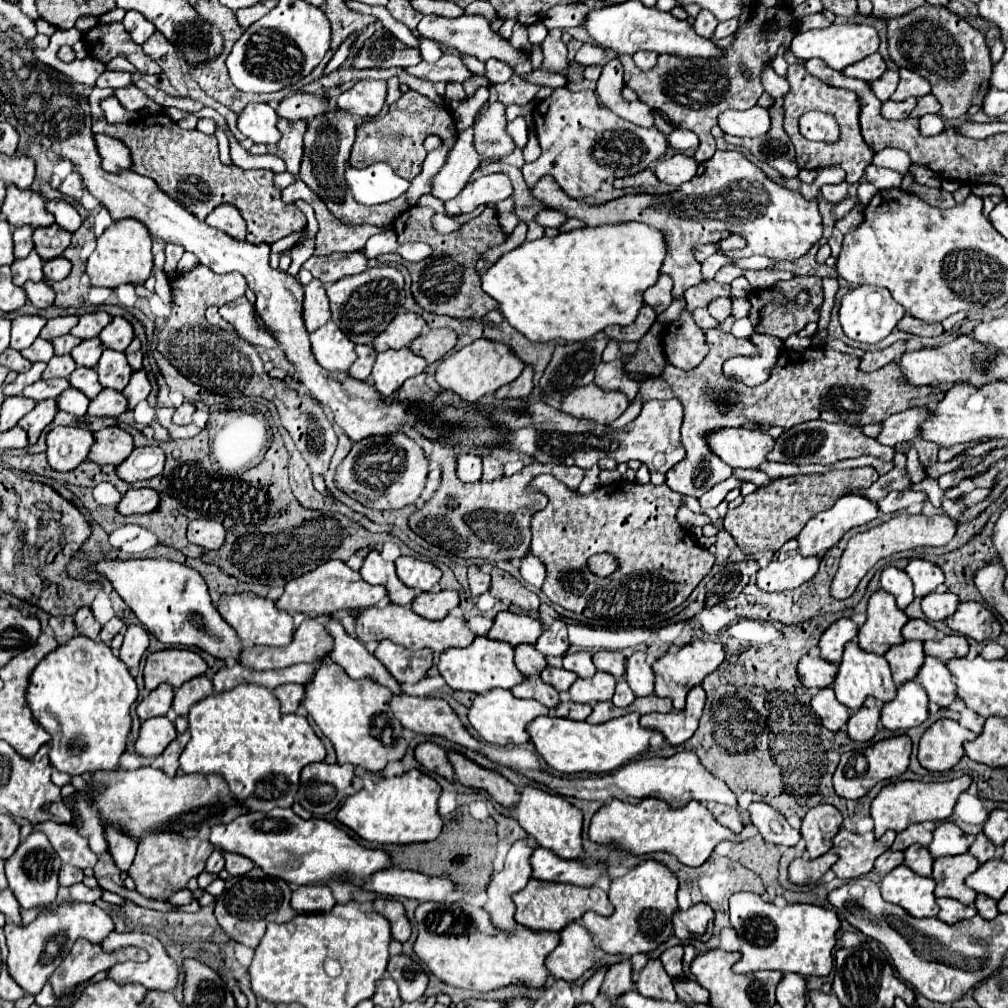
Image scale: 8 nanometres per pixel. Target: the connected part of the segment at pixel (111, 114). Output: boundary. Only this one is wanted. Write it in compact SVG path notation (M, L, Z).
M115 96L102 100L100 106L106 115L106 121L110 124L128 123L140 117L137 112L127 111Z

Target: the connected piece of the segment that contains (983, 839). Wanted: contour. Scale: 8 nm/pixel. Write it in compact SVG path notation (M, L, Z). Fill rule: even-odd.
M978 833L968 851L970 851L980 863L986 863L986 861L990 861L990 859L994 857L996 847L992 845L992 841L988 841L988 837L986 837L984 833Z

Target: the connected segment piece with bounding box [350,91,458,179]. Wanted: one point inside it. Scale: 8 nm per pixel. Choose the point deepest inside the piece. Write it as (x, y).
(396, 137)

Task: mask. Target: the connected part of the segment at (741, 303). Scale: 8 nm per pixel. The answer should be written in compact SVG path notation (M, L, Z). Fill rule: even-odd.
M744 297L744 299L732 299L732 315L736 317L736 319L742 319L742 317L746 317L748 315L748 311L750 311L750 301Z

